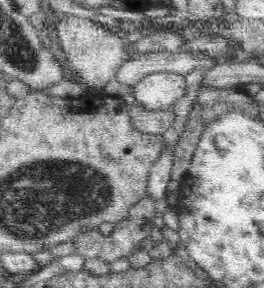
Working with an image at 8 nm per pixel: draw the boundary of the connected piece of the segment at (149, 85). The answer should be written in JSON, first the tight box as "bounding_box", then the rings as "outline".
{"bounding_box":[132,72,186,111],"outline":[[[157,72],[137,82],[132,94],[147,111],[169,111],[176,100],[185,96],[186,87],[185,75]]]}

